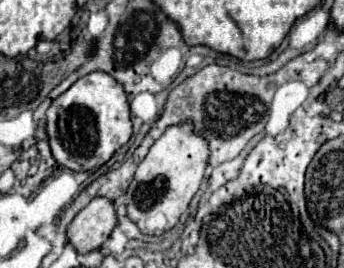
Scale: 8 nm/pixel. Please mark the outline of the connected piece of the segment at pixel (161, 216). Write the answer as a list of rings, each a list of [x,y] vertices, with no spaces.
[[[192,123],[170,127],[150,147],[146,159],[138,165],[132,185],[128,187],[128,217],[144,235],[162,235],[170,231],[196,195],[208,165],[208,141],[192,131]]]

